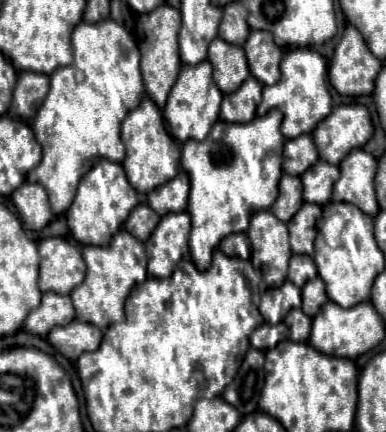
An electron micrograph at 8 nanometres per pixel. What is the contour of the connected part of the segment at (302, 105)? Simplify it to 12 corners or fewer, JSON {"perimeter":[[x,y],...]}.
{"perimeter":[[298,47],[262,89],[258,115],[278,109],[282,135],[312,133],[330,115],[326,59]]}

